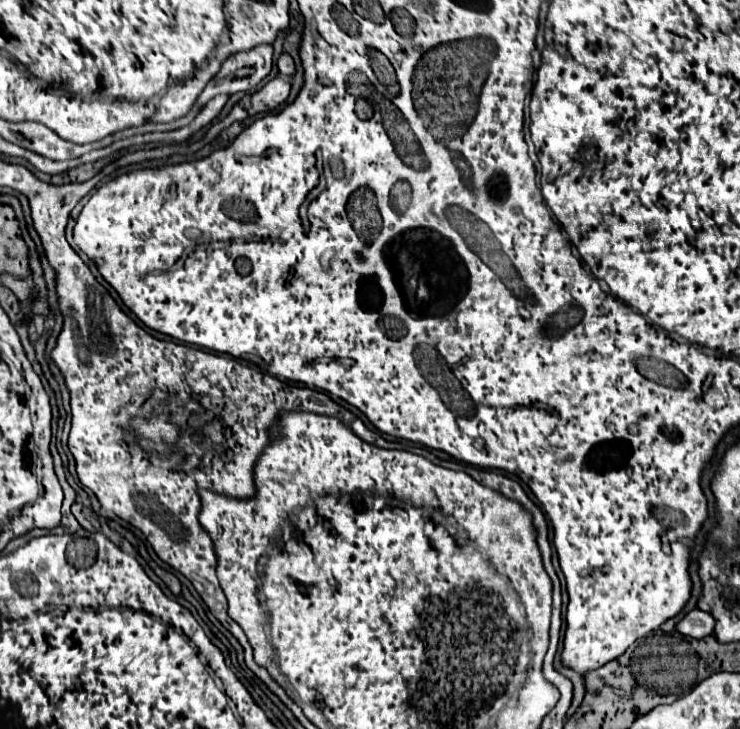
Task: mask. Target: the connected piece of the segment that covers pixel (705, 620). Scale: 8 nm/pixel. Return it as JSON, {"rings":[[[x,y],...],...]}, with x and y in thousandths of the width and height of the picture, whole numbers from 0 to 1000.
{"rings":[[[935,835],[932,841],[927,841],[927,846],[914,857],[914,866],[924,874],[935,874],[935,877],[951,877],[957,871],[962,871],[965,866],[965,846],[959,846],[959,841],[946,838],[946,835]]]}

